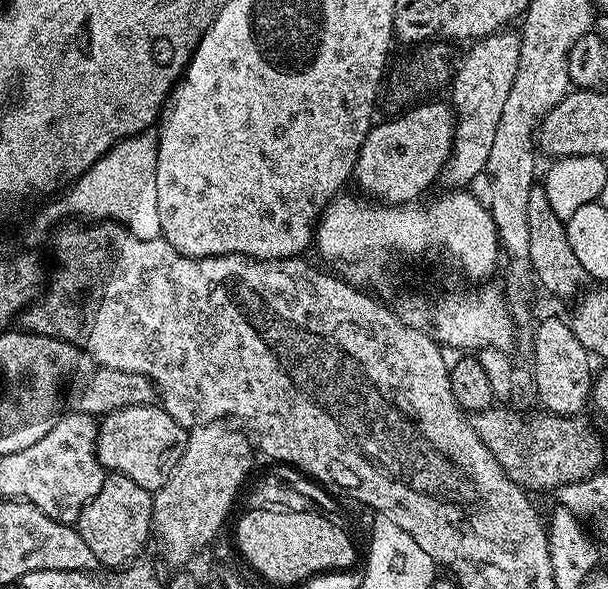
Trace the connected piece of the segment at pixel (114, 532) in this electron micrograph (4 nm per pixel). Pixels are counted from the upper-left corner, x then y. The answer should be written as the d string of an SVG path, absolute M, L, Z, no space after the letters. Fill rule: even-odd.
M111 473L106 476L101 490L93 501L81 509L77 530L81 541L89 545L89 553L97 557L100 565L107 569L122 569L138 560L147 543L152 538L151 505L152 492L125 475Z

